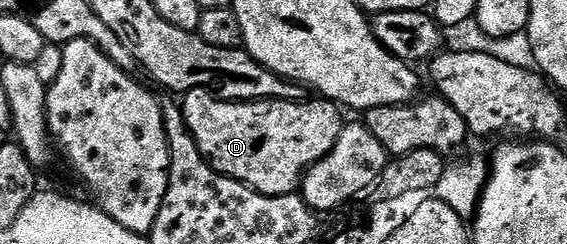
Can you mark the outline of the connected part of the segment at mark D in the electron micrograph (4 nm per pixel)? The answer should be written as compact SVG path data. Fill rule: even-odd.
M194 88L181 98L180 104L188 123L188 131L200 155L214 170L266 197L283 197L301 186L302 174L317 161L324 159L328 151L336 147L336 139L340 139L342 134L343 110L332 101L313 100L306 99L301 103L282 100L222 101L205 88Z

